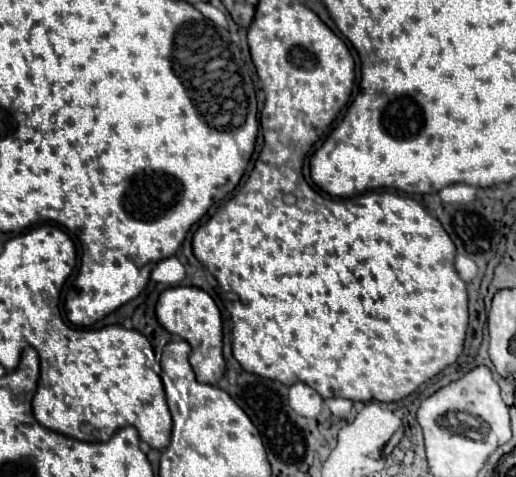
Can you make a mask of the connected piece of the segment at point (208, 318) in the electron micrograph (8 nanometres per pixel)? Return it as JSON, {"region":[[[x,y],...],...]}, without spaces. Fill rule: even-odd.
{"region":[[[170,287],[162,291],[156,303],[156,317],[160,325],[190,343],[190,363],[200,383],[216,385],[224,375],[224,359],[222,359],[222,319],[214,299],[198,289],[198,287]]]}

